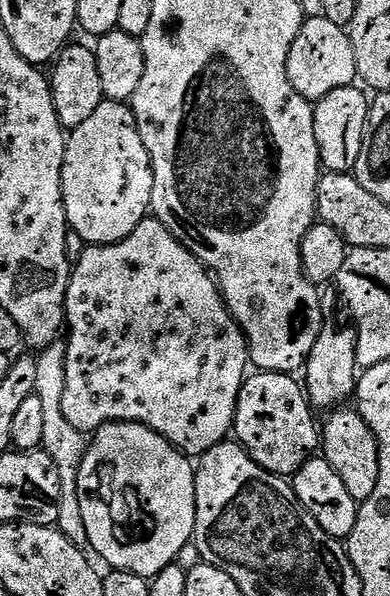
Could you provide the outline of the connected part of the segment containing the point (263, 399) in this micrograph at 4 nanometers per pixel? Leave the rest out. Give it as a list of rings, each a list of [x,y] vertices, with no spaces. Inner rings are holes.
[[[257,371],[246,376],[239,391],[232,432],[259,467],[291,479],[318,452],[319,421],[313,416],[315,410],[296,376]]]

